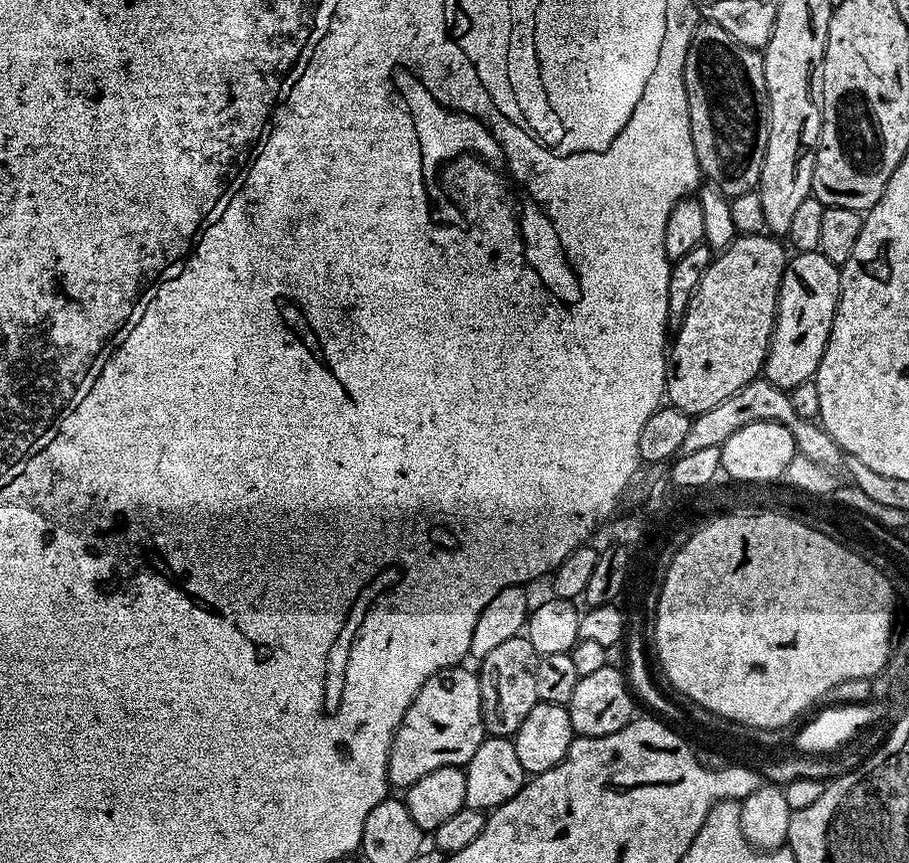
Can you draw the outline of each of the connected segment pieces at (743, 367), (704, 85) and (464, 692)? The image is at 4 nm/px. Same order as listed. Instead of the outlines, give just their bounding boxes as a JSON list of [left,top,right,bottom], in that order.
[[666,234,790,417],[684,23,768,198],[388,665,486,790]]

